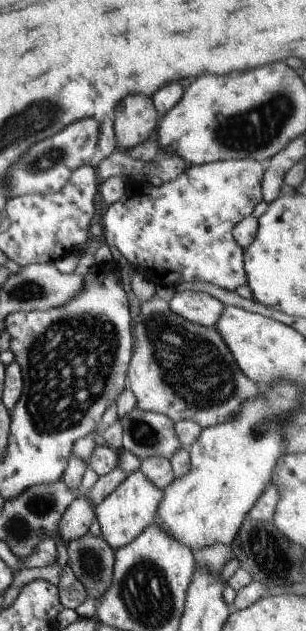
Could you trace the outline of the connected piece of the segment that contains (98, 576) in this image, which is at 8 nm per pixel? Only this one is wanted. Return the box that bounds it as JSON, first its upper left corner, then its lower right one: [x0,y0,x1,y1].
[65,533,115,601]

